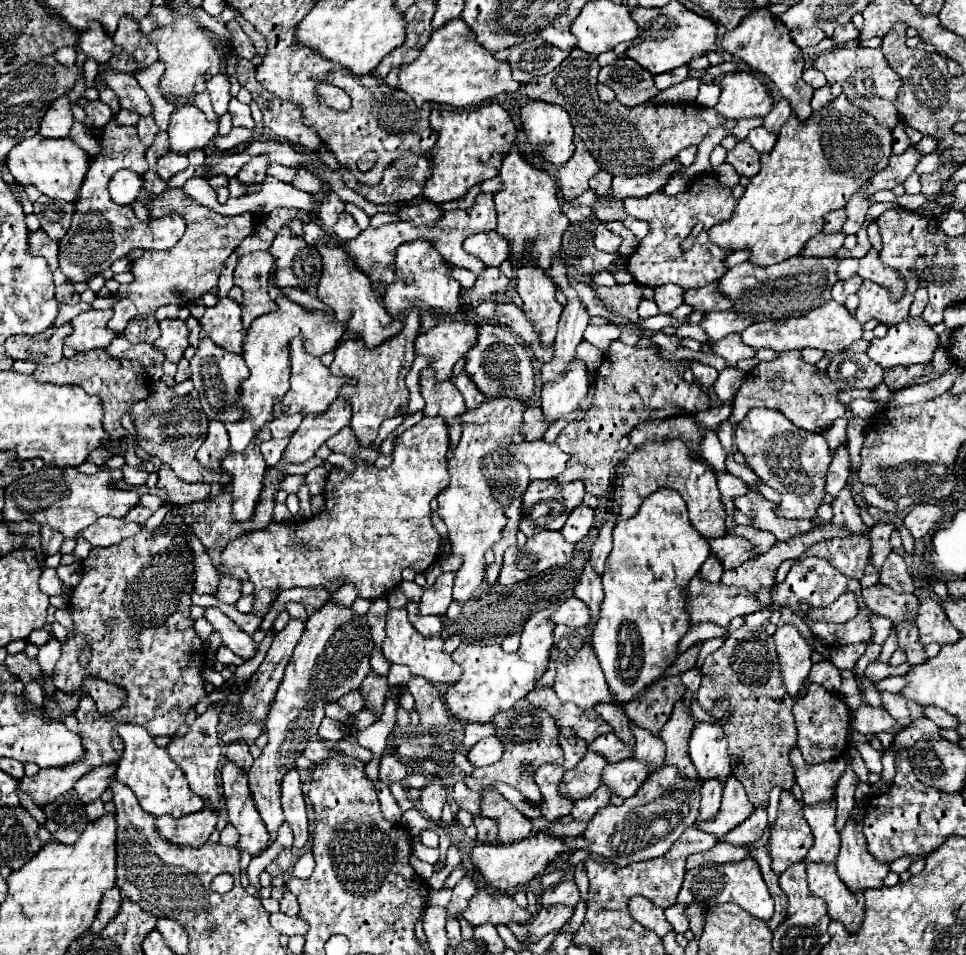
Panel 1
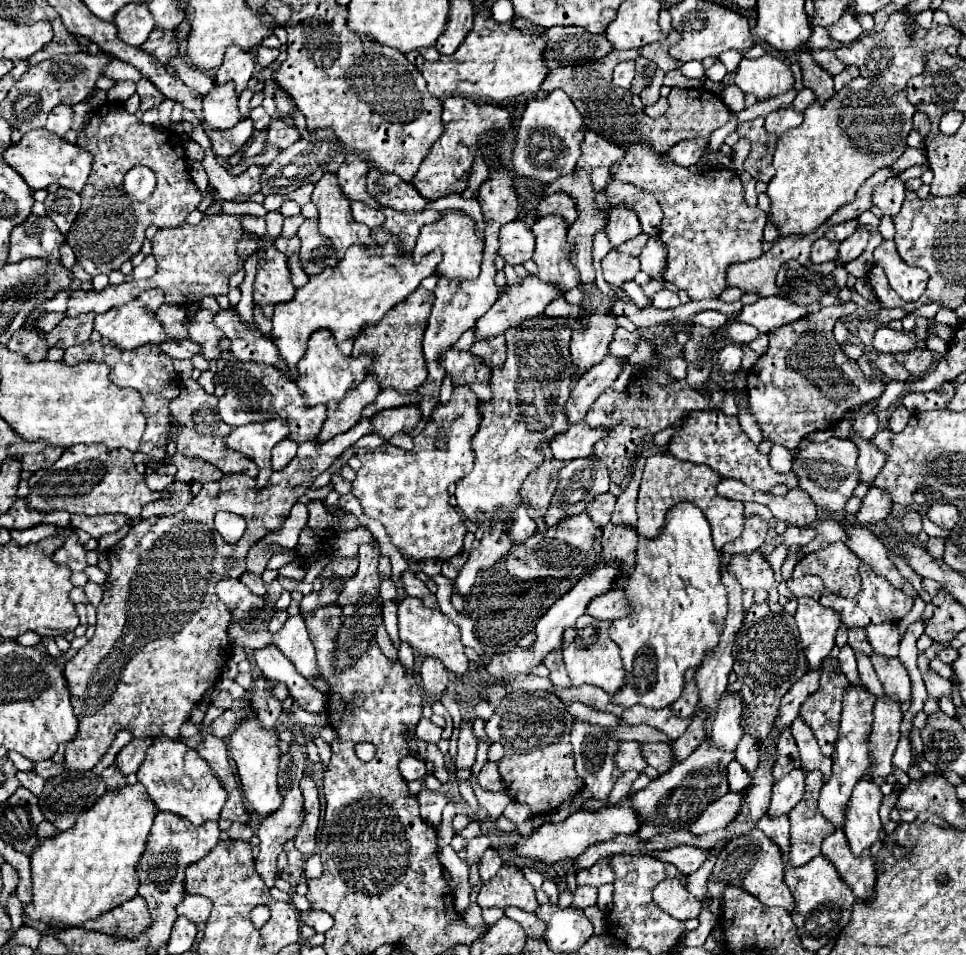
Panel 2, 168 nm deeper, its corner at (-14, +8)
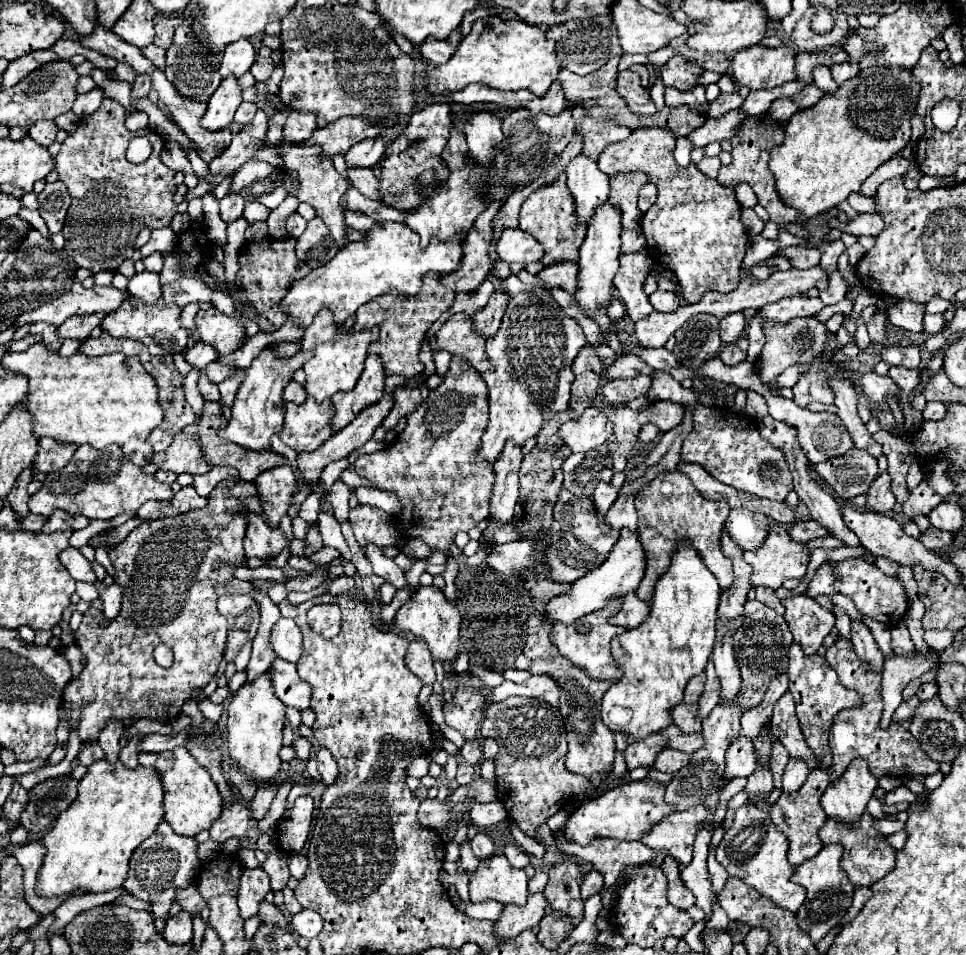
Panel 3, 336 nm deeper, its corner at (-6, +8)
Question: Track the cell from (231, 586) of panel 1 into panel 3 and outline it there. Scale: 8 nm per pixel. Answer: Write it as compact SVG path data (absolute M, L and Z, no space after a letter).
M258 516L248 518L248 532L244 538L248 558L272 558L278 556L286 546L288 538L282 528L272 528L264 520L258 520Z

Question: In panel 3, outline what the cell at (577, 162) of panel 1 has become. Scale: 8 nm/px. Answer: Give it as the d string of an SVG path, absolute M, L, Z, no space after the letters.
M574 108L572 114L576 114L576 134L582 136L582 154L592 158L592 160L598 160L598 156L602 154L602 150L608 146L608 144L614 144L614 142L620 142L624 140L626 136L630 136L630 128L626 126L620 126L616 122L598 122L598 120L592 120L584 114L582 108Z

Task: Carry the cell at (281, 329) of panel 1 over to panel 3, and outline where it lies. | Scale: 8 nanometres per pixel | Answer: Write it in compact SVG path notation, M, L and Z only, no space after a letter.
M390 222L384 226L374 226L368 232L366 240L346 244L328 264L296 280L290 286L286 298L280 302L280 310L286 312L290 322L298 322L308 328L320 308L330 308L334 312L334 322L344 324L362 304L370 302L376 296L382 296L386 292L414 296L420 290L424 274L450 272L456 268L456 264L460 264L460 256L462 246L458 238L452 240L452 244L440 244L438 240L431 240L427 248L421 249L416 232L412 232L406 224Z

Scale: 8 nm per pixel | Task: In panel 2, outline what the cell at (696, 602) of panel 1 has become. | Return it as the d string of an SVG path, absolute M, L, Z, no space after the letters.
M750 552L750 554L736 554L728 566L728 570L738 578L738 582L742 584L742 588L752 588L752 590L760 590L760 588L774 588L776 578L774 578L774 570L768 562L766 552Z

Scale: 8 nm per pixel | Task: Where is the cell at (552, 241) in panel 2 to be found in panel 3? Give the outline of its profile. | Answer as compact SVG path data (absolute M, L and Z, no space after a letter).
M564 172L554 184L538 188L526 198L520 208L520 228L544 246L544 256L540 260L544 266L578 260L578 248L586 236L586 228L576 220L576 212L572 212L572 196L568 196L568 188L564 188Z

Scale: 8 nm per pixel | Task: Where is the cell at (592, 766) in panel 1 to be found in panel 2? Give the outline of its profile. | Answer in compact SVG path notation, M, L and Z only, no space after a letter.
M620 742L620 750L616 754L616 766L626 772L626 770L638 770L642 772L648 762L644 756L640 756L640 744L638 742Z

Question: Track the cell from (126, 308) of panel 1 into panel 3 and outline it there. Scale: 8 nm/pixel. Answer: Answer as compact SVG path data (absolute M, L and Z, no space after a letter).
M156 272L134 274L128 282L128 292L140 298L144 304L156 304L160 298L160 282Z

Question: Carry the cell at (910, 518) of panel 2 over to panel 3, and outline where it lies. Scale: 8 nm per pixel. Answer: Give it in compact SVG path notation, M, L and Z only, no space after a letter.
M924 480L920 482L920 486L916 486L912 492L910 492L910 498L904 502L902 506L902 512L908 520L914 520L916 516L924 514L928 516L928 512L932 508L936 508L936 504L942 502L942 496L938 496Z

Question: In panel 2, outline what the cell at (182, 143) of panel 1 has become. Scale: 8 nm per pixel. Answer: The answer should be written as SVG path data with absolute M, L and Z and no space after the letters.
M228 82L224 86L214 86L204 96L204 120L208 126L216 130L228 130L238 124L240 112L238 112L238 94L234 90L234 84Z

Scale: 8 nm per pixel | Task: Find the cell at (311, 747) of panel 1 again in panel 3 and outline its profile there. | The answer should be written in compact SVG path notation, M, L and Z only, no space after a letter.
M320 746L316 750L316 762L318 762L318 772L320 772L324 784L330 784L332 780L336 780L336 762L326 748Z

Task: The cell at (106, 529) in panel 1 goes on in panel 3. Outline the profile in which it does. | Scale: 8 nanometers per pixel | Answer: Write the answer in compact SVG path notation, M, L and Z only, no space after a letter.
M56 510L46 526L42 528L44 532L54 532L54 530L80 530L80 528L86 528L90 524L90 520L86 516L80 516L80 514L70 514L66 510Z

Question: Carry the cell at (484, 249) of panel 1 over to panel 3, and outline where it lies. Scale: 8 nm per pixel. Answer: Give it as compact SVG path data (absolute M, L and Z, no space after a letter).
M504 228L498 242L496 242L496 254L504 262L518 262L518 264L528 264L528 262L538 262L542 256L540 244L524 230L520 228Z

